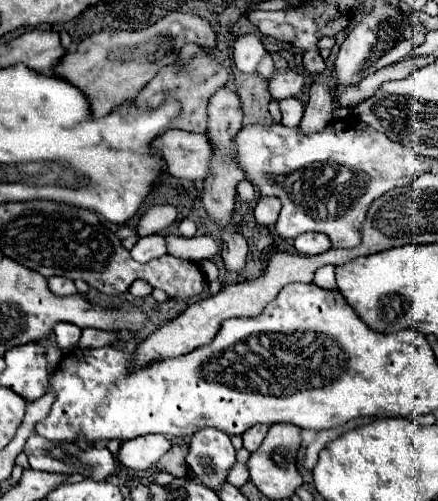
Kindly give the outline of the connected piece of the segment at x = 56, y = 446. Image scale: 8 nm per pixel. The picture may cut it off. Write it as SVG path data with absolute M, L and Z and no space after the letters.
M33 433L27 439L23 451L29 457L31 469L35 469L35 471L55 471L55 473L67 473L67 475L79 473L79 475L95 479L95 481L105 481L117 469L115 457L103 445L95 445L89 451L81 451L73 443L67 443L67 441L47 441L45 437L39 437L39 435Z

